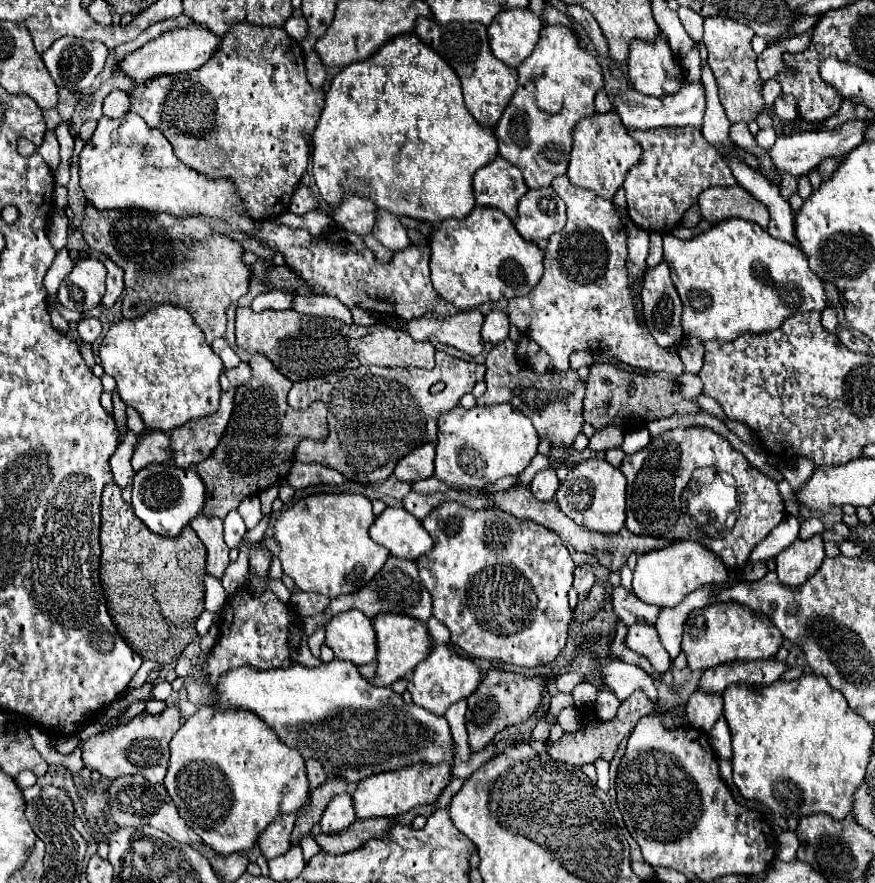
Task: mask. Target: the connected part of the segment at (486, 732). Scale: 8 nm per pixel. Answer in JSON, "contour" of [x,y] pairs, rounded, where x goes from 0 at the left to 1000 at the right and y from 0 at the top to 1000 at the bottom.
{"contour":[[[562,758],[553,764],[546,780],[535,789],[533,803],[533,828],[535,828],[535,844],[537,848],[551,851],[567,830],[571,830],[578,821],[590,821],[601,817],[610,810],[617,801],[617,785],[622,783],[624,771],[619,767],[599,767],[581,760]]]}

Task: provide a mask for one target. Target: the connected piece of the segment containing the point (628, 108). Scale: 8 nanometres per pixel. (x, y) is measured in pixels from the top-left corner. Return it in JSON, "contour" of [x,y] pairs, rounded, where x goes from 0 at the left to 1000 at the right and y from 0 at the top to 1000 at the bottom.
{"contour":[[[802,92],[798,94],[779,94],[779,101],[775,105],[761,108],[761,110],[743,110],[736,105],[729,105],[725,99],[715,103],[706,103],[702,112],[702,121],[711,135],[711,139],[718,146],[747,146],[752,142],[791,142],[802,144],[805,121],[807,121],[807,105],[802,101]]]}

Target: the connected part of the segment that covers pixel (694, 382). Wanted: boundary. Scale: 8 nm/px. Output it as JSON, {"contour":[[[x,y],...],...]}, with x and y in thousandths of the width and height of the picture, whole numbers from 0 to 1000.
{"contour":[[[779,422],[775,427],[775,436],[777,436],[777,445],[784,452],[795,452],[802,445],[802,431],[798,425],[789,425],[789,422]]]}

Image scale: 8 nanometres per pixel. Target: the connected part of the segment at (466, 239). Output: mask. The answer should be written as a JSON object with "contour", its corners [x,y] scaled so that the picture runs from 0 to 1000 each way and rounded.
{"contour":[[[542,234],[530,248],[505,250],[491,268],[496,327],[521,350],[542,350],[571,336],[606,332],[622,309],[619,282],[592,266],[587,253],[565,234]]]}

